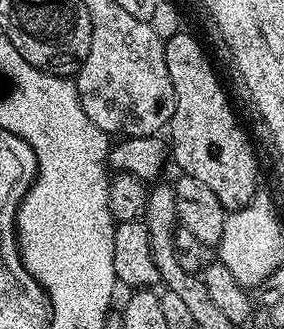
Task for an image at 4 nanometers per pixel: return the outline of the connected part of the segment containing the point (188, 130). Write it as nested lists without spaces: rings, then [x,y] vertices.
[[[179,32],[165,43],[164,64],[168,64],[168,76],[176,92],[176,108],[168,127],[173,161],[178,161],[182,174],[203,182],[227,212],[244,208],[259,189],[254,146],[234,115],[230,98],[205,48],[186,32]]]

